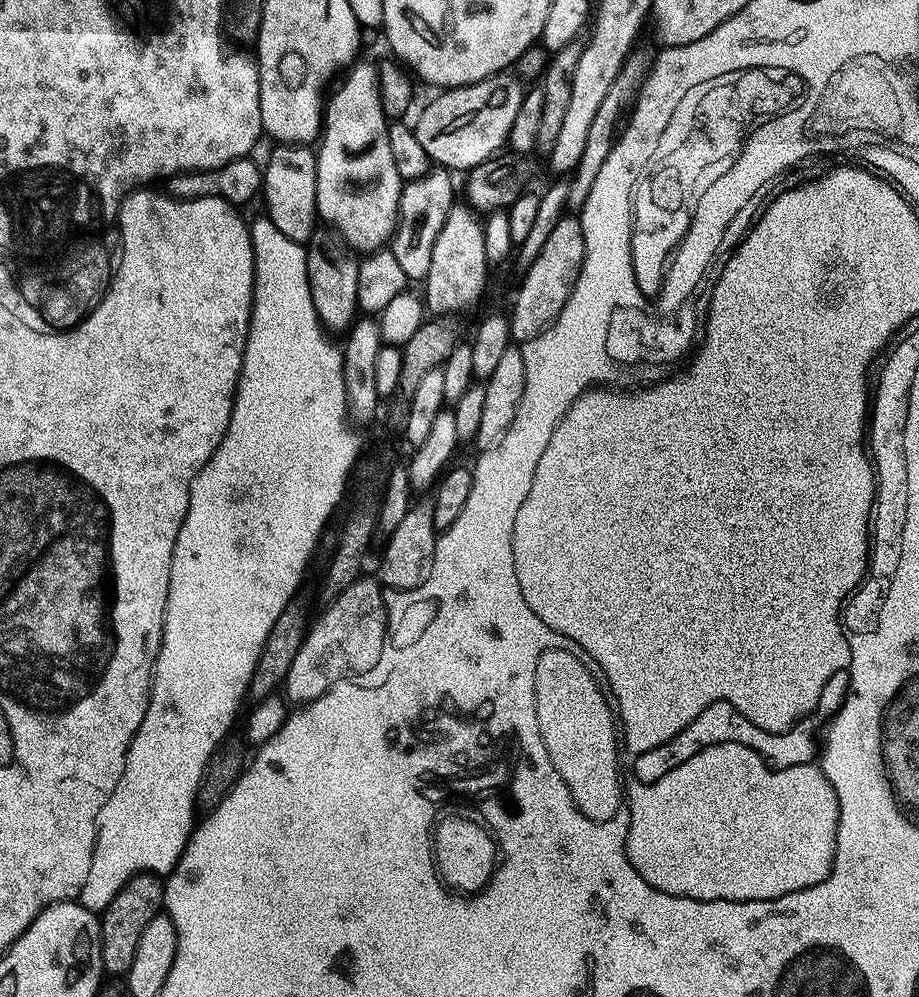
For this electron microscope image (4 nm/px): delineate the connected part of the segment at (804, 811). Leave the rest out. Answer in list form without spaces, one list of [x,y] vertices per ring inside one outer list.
[[[719,700],[711,704],[694,722],[690,722],[674,738],[670,738],[662,746],[651,748],[646,754],[635,757],[630,764],[630,775],[626,780],[626,803],[628,805],[628,822],[626,831],[626,854],[628,860],[643,876],[644,881],[663,892],[686,894],[692,898],[692,904],[776,904],[782,894],[794,894],[798,890],[810,890],[818,882],[828,877],[832,870],[832,856],[836,852],[836,827],[840,817],[840,804],[836,800],[788,800],[796,788],[792,788],[792,780],[800,780],[800,776],[752,776],[752,768],[732,768],[732,760],[728,760],[728,740],[736,740],[736,744],[752,744],[756,752],[764,752],[768,760],[780,759],[780,764],[799,764],[804,754],[804,745],[799,736],[785,741],[782,736],[763,732],[754,722],[750,722],[730,702]]]

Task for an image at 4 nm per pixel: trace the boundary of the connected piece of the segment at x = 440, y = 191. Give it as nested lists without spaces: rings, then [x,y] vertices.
[[[443,166],[433,167],[425,176],[407,181],[400,189],[398,219],[390,237],[390,251],[398,258],[398,266],[406,270],[409,281],[420,282],[430,270],[430,257],[434,254],[434,242],[438,242],[438,230],[446,222],[452,209],[453,173]]]

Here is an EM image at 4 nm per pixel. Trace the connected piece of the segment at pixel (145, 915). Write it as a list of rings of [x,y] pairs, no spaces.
[[[156,874],[131,876],[114,894],[110,906],[106,906],[100,921],[100,963],[103,971],[112,976],[123,977],[134,962],[134,953],[138,950],[138,941],[146,926],[156,916],[161,915],[164,907],[165,881]]]

